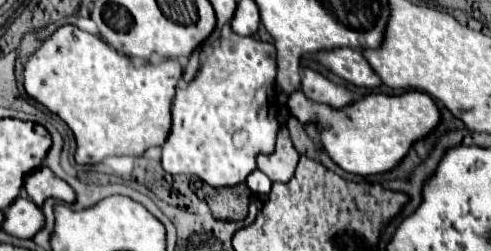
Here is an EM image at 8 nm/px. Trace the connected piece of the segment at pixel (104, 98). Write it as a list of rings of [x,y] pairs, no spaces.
[[[66,24],[44,40],[36,54],[26,62],[24,88],[34,100],[50,112],[56,112],[70,126],[78,144],[74,154],[76,162],[100,164],[108,156],[142,156],[150,146],[164,144],[170,130],[170,104],[182,74],[184,68],[176,60],[134,66],[130,58],[112,50],[104,40]]]

